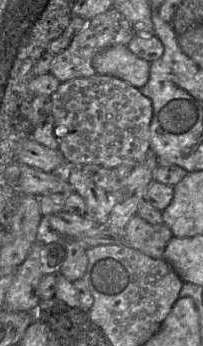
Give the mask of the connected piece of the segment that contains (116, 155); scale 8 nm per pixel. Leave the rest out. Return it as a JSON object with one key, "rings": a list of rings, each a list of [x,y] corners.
{"rings":[[[108,75],[76,78],[60,83],[50,96],[58,150],[78,165],[94,164],[105,168],[135,167],[151,149],[151,100],[128,82]]]}

